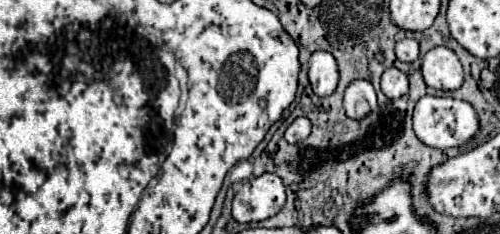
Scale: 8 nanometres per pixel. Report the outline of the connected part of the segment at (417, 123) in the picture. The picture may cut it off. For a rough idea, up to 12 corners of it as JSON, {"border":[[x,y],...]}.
{"border":[[425,95],[413,131],[429,147],[467,143],[479,131],[475,109]]}

